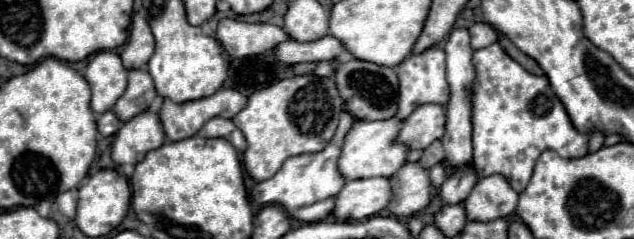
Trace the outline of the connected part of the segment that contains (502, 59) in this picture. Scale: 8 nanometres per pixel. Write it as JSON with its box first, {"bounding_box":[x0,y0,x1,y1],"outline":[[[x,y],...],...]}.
{"bounding_box":[470,43,590,193],"outline":[[[492,43],[484,49],[474,51],[472,63],[476,69],[476,77],[470,87],[470,91],[472,91],[472,133],[474,133],[472,135],[472,141],[474,141],[474,161],[472,163],[474,163],[474,171],[480,179],[488,177],[488,175],[502,175],[502,177],[506,177],[506,181],[510,183],[510,187],[516,193],[522,193],[526,189],[526,183],[532,177],[534,163],[538,161],[538,155],[542,155],[542,151],[552,149],[564,159],[578,159],[588,153],[590,137],[580,135],[572,127],[560,99],[552,93],[546,77],[530,75],[514,59],[510,59],[498,43]]]}

